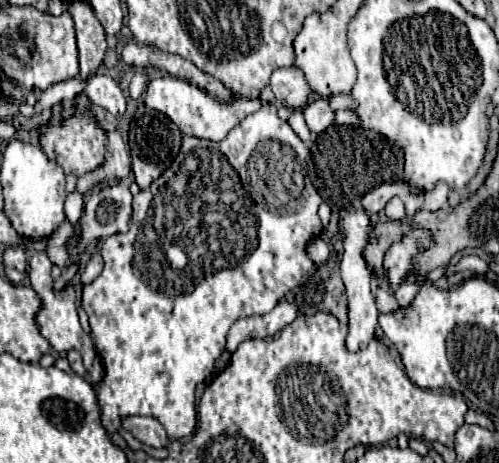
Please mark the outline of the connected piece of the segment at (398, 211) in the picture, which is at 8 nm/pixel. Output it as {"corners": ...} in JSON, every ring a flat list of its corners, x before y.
{"corners":[[394,196,394,198,386,204,384,212,386,212,388,218,404,218,404,202,402,202,398,196]]}

